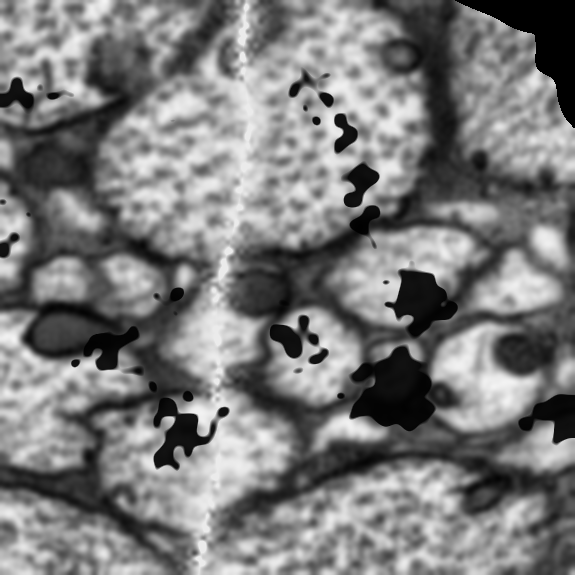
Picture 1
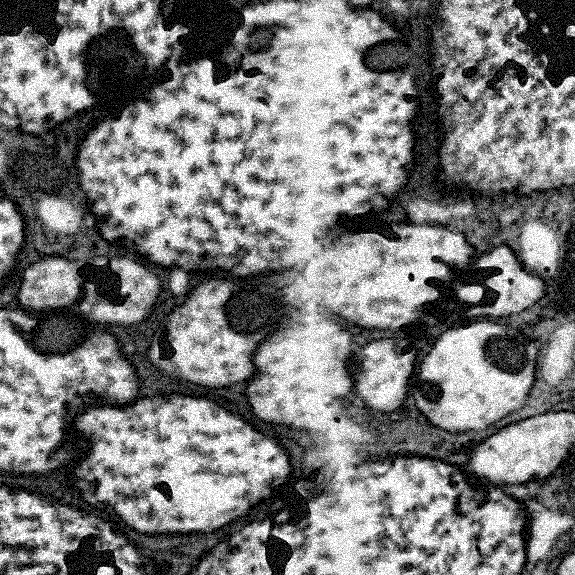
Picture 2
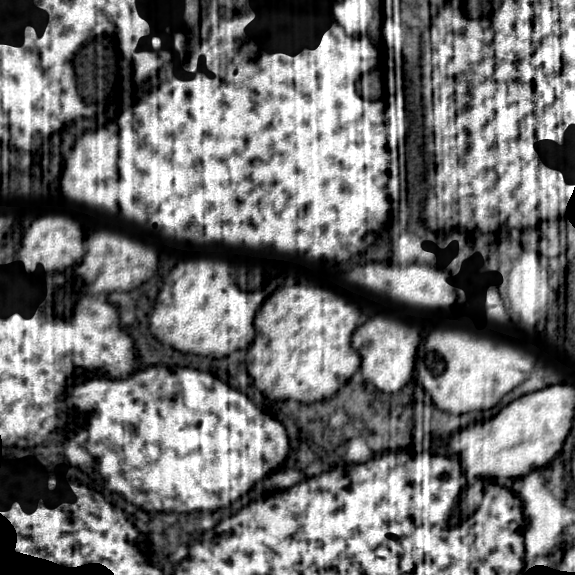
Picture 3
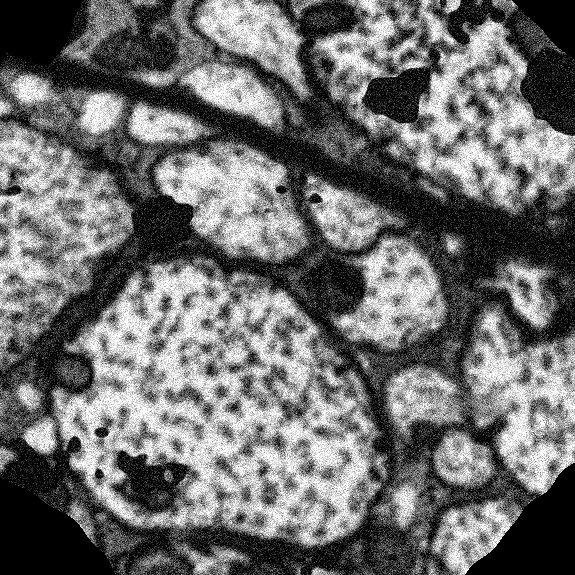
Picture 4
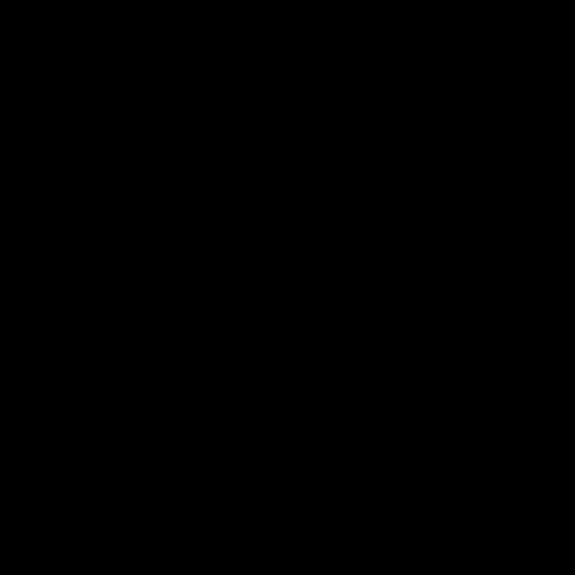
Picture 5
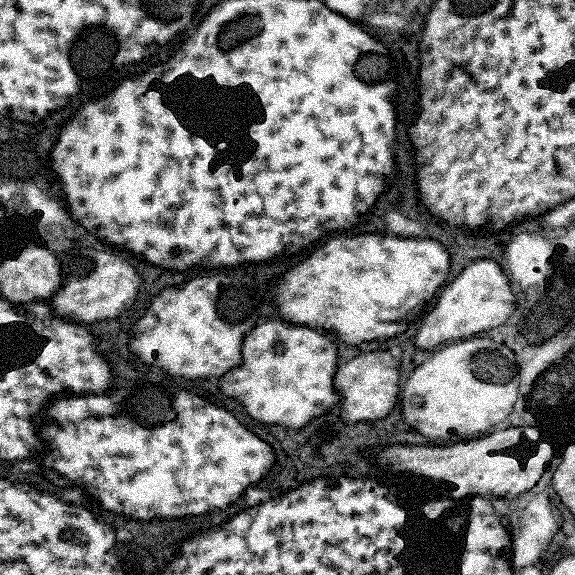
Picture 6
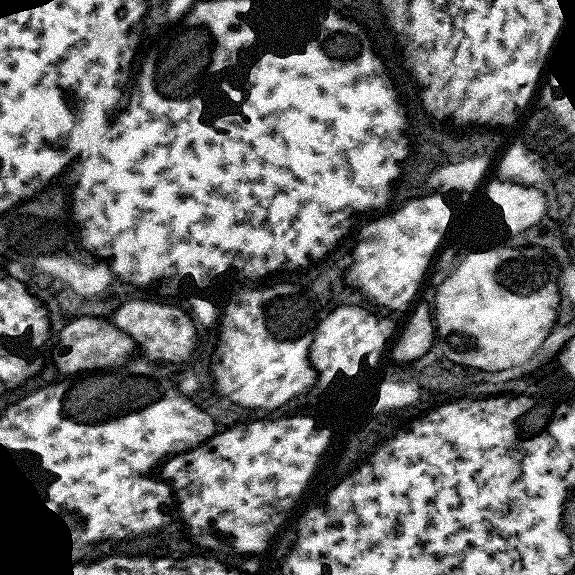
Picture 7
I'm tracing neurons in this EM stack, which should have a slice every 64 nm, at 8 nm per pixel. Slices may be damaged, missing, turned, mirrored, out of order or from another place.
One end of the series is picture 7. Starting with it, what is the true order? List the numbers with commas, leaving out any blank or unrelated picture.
7, 1, 2, 3, 4, 6

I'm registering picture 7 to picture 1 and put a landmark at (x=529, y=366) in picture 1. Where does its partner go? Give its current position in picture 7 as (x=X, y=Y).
(x=532, y=288)

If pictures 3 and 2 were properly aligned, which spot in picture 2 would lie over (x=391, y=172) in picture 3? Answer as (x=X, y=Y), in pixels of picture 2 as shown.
(x=395, y=144)

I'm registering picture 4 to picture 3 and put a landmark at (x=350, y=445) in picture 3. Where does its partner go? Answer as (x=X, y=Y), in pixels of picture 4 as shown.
(x=358, y=153)

